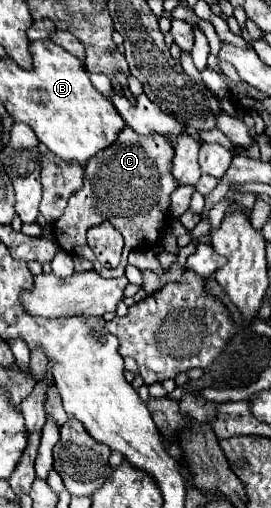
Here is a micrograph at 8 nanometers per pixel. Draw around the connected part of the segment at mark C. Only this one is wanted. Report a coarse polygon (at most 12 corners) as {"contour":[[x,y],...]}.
{"contour":[[128,126],[84,166],[54,238],[90,260],[108,220],[120,266],[168,216],[174,146]]}

